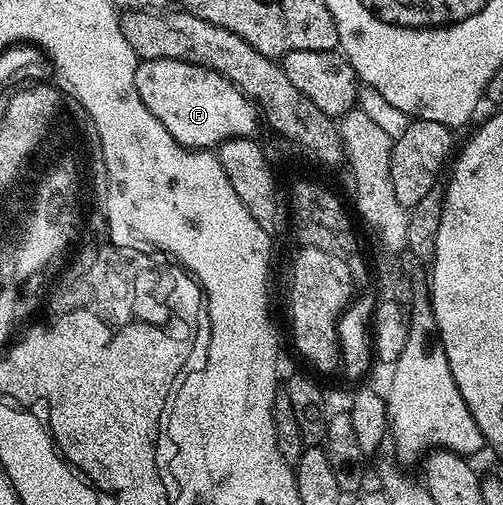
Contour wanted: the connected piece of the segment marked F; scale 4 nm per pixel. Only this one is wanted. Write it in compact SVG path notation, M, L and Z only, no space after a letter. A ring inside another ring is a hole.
M148 59L136 68L136 92L181 146L195 150L217 148L230 138L254 138L260 110L225 75L180 59Z

